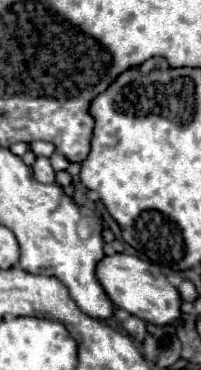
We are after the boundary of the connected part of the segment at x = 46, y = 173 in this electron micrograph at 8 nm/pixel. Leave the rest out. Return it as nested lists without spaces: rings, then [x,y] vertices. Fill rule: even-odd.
[[[37,158],[35,164],[31,166],[33,170],[33,176],[37,182],[43,182],[43,184],[53,184],[55,182],[55,172],[49,164],[49,158]]]

